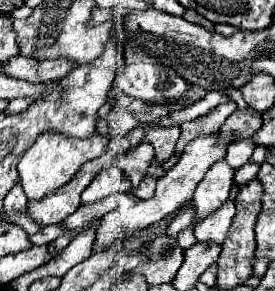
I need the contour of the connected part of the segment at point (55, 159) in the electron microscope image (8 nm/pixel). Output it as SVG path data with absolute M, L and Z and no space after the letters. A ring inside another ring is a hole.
M43 132L19 162L19 178L25 196L29 196L29 200L41 200L49 192L61 188L77 174L81 164L101 156L107 142L109 142L109 134L107 136L93 134L89 138L69 138L59 132Z

